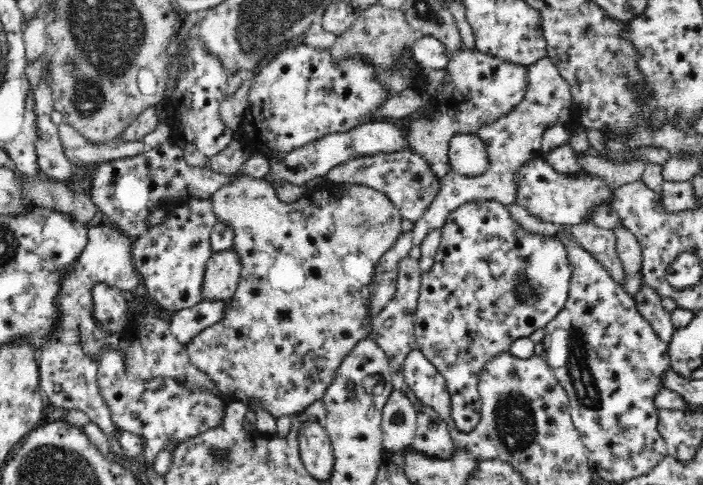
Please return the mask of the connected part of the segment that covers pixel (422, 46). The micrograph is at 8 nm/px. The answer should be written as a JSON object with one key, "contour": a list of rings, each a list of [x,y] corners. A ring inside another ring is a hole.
{"contour":[[[419,35],[412,44],[412,52],[419,66],[443,70],[449,61],[444,41],[432,35]]]}

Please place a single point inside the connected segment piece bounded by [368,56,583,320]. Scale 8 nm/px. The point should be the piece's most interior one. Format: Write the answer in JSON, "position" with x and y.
{"position":[515,139]}

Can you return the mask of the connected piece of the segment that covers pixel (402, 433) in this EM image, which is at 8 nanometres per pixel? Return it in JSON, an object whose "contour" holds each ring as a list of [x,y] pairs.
{"contour":[[[392,389],[381,414],[383,445],[386,452],[408,448],[417,429],[418,412],[400,389]]]}

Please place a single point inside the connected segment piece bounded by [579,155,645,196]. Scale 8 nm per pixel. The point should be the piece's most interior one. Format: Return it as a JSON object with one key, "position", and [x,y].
{"position":[615,174]}

